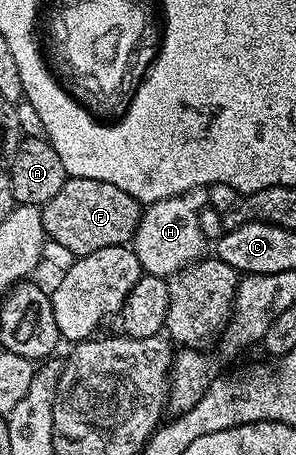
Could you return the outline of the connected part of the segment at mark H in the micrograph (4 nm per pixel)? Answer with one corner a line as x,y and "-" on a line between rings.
176,197
174,199
162,199
156,203
148,203
142,208
139,224
135,230
133,240
133,250
140,268
149,275
161,275
170,277
176,275
183,267
188,267
190,263
194,263
204,258
206,249
208,250
209,241
201,233
201,223
199,221
199,212
196,204
190,203
190,198

